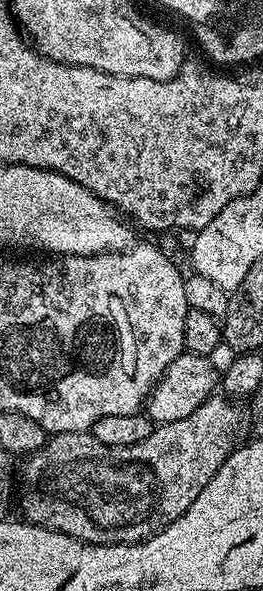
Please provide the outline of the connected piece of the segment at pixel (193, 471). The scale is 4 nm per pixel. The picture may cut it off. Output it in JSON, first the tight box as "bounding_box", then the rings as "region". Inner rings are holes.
{"bounding_box":[18,397,244,543],"region":[[[224,397],[207,399],[205,403],[198,405],[198,409],[194,409],[194,413],[190,413],[190,417],[182,417],[182,421],[170,421],[153,426],[150,437],[146,437],[146,441],[138,441],[138,445],[129,447],[126,445],[114,445],[113,447],[102,445],[102,441],[98,441],[98,437],[94,437],[91,430],[62,431],[53,434],[42,449],[38,449],[23,460],[24,468],[21,471],[19,468],[18,499],[20,495],[20,511],[24,514],[21,516],[27,522],[35,523],[38,527],[66,533],[70,537],[81,539],[84,543],[97,543],[100,535],[112,535],[112,531],[140,531],[140,519],[167,519],[169,523],[172,523],[182,513],[186,513],[186,509],[190,509],[190,505],[194,503],[200,490],[210,481],[210,477],[214,477],[214,473],[218,473],[218,469],[232,456],[233,451],[241,442],[240,430],[244,427],[244,419],[235,406],[239,407],[235,402]]]}

